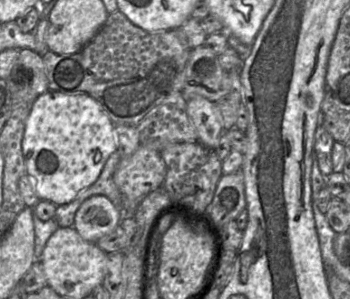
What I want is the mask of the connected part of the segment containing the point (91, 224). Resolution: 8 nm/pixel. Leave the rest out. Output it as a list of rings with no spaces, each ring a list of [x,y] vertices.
[[[94,195],[77,210],[73,228],[84,240],[97,243],[100,238],[111,233],[122,218],[122,211],[109,198]]]

